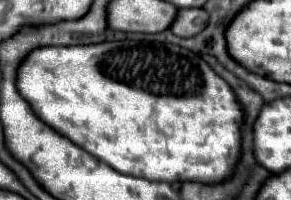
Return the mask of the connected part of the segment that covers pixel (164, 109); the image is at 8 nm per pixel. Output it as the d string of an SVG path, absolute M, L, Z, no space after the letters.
M128 33L124 41L38 47L22 59L16 79L18 93L46 125L120 173L166 183L218 183L234 171L240 157L242 109L230 85L200 55L180 45L160 43L144 33Z

